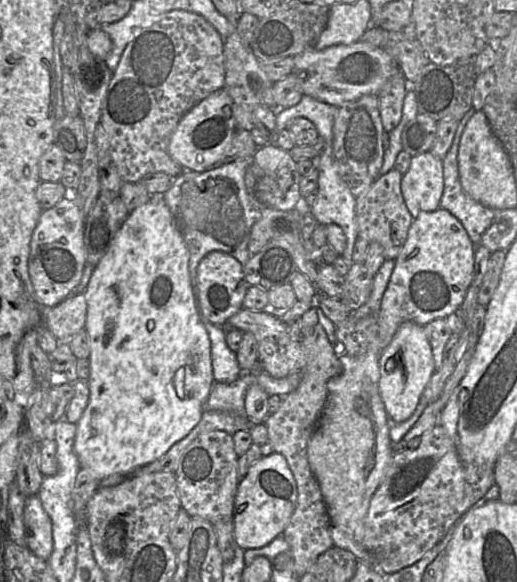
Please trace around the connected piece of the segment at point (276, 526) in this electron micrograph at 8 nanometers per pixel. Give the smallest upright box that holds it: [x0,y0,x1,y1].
[234,452,297,551]

